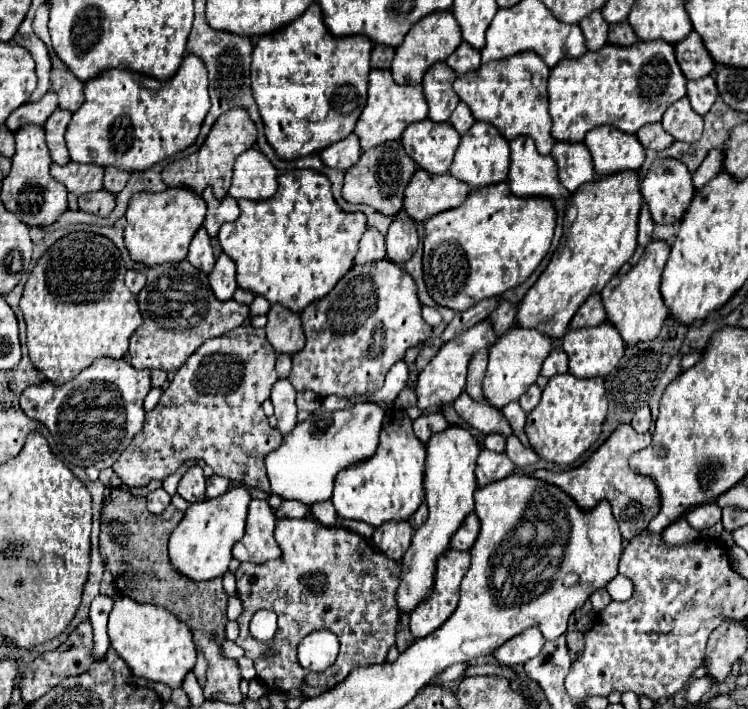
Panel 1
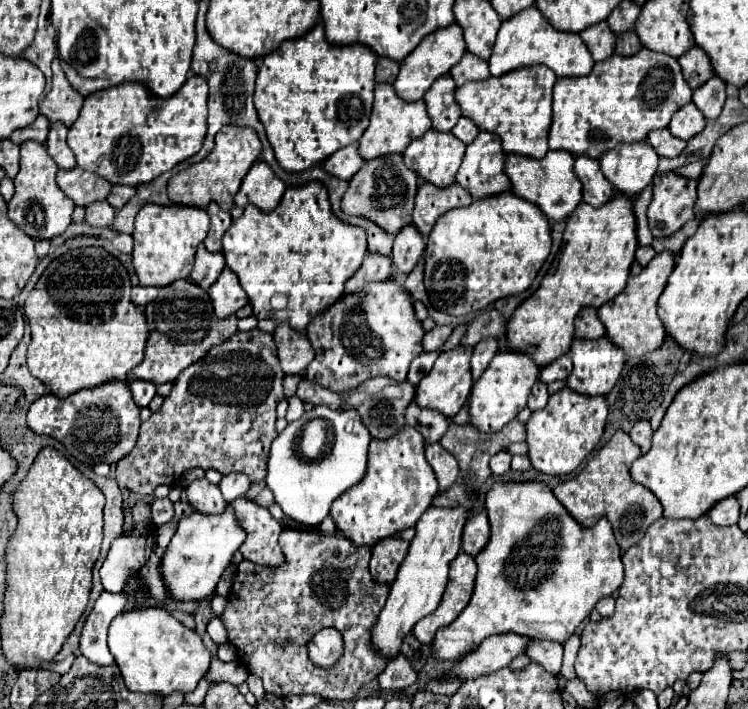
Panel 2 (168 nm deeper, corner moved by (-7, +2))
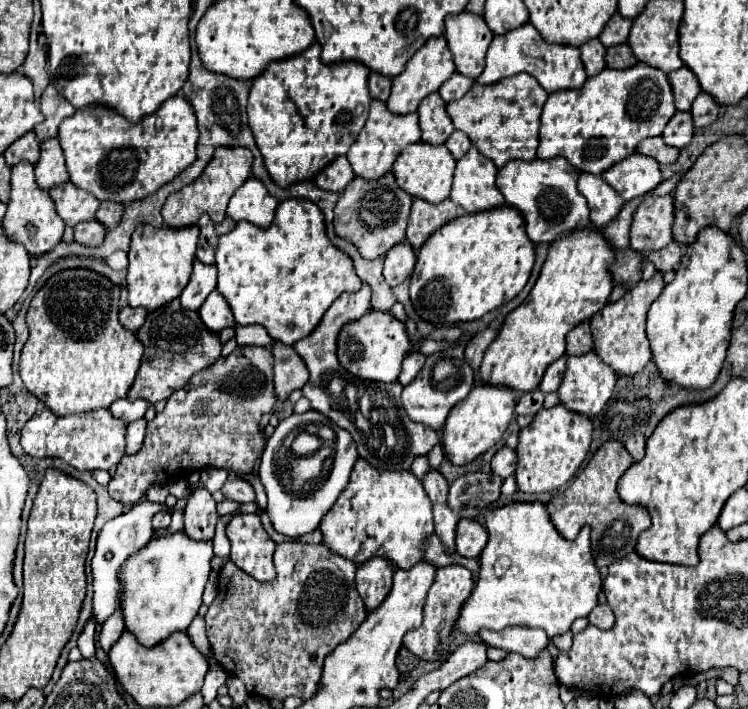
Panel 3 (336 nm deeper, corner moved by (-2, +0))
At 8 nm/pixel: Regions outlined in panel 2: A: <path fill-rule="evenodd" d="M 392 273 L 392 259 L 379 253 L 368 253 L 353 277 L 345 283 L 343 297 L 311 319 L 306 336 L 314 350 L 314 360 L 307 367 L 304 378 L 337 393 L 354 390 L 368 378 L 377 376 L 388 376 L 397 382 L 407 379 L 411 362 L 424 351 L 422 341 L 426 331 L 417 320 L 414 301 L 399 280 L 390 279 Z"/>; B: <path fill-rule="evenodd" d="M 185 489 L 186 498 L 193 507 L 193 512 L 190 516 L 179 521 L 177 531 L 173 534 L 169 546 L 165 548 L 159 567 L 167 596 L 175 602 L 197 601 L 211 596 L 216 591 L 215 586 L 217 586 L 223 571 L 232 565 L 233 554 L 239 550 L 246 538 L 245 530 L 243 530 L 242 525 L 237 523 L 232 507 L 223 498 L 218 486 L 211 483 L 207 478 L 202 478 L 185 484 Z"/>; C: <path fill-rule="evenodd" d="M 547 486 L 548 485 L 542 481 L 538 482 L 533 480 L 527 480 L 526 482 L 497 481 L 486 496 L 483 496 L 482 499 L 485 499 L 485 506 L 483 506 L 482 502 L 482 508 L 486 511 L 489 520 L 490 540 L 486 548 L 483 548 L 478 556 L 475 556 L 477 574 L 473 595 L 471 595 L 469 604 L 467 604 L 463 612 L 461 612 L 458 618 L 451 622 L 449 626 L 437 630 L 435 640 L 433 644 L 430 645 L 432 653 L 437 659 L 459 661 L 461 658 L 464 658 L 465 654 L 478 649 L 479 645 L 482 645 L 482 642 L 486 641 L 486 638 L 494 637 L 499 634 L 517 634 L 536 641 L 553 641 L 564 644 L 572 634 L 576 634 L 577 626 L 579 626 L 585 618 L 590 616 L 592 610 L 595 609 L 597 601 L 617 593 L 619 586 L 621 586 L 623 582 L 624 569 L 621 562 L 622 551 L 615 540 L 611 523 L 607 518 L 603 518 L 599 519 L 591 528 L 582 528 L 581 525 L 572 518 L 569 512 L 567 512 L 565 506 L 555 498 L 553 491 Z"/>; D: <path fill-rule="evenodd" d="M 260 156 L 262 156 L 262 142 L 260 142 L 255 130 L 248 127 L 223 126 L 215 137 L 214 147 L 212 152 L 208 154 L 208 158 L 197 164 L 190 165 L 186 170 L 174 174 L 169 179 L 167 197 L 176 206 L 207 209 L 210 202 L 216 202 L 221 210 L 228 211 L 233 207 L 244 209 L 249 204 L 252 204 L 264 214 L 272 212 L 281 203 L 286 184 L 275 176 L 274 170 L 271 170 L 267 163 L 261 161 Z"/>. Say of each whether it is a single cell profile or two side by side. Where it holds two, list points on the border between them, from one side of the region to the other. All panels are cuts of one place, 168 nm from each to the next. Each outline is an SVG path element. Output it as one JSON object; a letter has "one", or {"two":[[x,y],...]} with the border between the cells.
{"A":{"two":[[389,279],[369,282],[355,293],[344,295]]},"B":{"two":[[228,503],[219,514],[193,511]]},"C":"one","D":{"two":[[260,160],[246,172],[242,179],[233,199],[234,206]]}}

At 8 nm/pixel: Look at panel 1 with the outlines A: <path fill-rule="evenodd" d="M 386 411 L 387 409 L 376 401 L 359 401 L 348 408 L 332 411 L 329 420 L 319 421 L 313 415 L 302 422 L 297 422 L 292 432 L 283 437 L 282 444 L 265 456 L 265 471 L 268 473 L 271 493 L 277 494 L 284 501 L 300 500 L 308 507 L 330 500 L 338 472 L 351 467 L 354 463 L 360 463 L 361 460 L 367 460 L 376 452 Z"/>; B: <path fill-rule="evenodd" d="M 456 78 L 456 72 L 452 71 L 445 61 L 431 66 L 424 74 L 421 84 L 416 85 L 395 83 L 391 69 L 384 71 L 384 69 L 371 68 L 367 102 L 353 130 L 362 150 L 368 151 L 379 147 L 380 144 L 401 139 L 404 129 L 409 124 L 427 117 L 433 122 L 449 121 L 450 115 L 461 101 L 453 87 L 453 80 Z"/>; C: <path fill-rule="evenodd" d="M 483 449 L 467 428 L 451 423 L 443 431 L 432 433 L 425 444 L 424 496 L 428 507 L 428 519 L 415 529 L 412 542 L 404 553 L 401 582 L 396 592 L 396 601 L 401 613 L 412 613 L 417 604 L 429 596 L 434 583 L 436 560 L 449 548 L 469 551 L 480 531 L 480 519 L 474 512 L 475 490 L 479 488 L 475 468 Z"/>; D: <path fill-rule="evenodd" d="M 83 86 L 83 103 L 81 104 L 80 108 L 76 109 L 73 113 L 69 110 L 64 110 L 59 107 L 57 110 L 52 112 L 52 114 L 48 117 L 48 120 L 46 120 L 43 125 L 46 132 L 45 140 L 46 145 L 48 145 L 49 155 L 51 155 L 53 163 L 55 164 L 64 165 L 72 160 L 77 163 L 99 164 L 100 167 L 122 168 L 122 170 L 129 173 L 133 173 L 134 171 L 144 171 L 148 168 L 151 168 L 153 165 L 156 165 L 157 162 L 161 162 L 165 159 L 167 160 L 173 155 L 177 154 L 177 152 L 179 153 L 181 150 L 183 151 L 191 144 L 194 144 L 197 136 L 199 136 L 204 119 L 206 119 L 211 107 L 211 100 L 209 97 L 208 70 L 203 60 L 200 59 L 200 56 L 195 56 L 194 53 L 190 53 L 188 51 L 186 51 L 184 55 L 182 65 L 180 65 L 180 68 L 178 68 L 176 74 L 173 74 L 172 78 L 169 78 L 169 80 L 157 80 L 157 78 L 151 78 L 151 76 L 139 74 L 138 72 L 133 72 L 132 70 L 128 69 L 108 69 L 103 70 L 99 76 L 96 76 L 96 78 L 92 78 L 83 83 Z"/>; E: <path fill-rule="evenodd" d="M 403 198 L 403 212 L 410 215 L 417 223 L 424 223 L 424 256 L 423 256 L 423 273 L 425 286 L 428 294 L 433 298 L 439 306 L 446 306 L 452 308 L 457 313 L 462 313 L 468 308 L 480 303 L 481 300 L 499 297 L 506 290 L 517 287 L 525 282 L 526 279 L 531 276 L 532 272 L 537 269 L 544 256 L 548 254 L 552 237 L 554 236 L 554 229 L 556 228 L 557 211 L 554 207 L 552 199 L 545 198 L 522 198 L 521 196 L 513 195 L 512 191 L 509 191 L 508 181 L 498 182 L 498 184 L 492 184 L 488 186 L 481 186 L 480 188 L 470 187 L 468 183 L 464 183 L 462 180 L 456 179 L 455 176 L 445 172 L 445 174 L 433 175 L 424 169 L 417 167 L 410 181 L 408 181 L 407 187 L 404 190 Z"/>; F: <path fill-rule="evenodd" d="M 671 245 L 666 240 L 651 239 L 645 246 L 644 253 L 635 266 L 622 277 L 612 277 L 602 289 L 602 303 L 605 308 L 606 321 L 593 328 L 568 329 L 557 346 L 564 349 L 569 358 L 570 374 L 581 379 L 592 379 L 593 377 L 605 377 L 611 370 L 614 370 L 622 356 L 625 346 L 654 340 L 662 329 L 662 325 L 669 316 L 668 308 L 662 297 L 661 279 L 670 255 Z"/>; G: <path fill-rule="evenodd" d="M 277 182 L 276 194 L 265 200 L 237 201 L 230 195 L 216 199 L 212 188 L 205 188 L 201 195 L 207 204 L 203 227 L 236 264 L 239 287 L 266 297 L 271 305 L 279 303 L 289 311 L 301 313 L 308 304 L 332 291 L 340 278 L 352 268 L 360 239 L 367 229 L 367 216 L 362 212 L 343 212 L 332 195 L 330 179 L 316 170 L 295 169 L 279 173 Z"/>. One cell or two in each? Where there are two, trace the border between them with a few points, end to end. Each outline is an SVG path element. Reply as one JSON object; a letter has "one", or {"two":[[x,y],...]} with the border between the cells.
{"A":"one","B":{"two":[[421,84],[425,102],[428,106],[427,116]]},"C":{"two":[[473,511],[453,532],[449,540],[449,547]]},"D":{"two":[[72,112],[64,135],[64,142],[71,159]]},"E":{"two":[[472,189],[458,206],[440,211],[432,215],[424,223]]},"F":{"two":[[606,320],[616,328],[626,344]]},"G":{"two":[[237,201],[239,214],[231,221],[227,221],[218,230],[216,238]]}}

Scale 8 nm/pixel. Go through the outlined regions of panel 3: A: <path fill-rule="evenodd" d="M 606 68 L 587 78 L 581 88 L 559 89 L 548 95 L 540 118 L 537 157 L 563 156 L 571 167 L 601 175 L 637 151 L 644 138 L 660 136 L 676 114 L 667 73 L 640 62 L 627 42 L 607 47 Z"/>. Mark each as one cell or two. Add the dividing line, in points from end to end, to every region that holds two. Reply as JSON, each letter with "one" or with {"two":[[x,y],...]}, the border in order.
{"A":{"two":[[638,62],[622,69],[606,67]]}}

